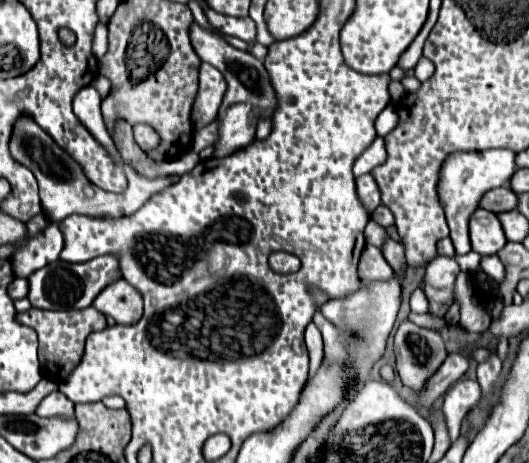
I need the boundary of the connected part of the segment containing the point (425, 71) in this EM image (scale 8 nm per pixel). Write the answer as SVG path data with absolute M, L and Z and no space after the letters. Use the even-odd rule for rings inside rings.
M423 58L423 60L419 60L419 62L421 62L421 64L415 66L415 76L417 76L419 82L427 82L427 80L433 76L435 66L433 66L433 62L427 60L427 58Z

